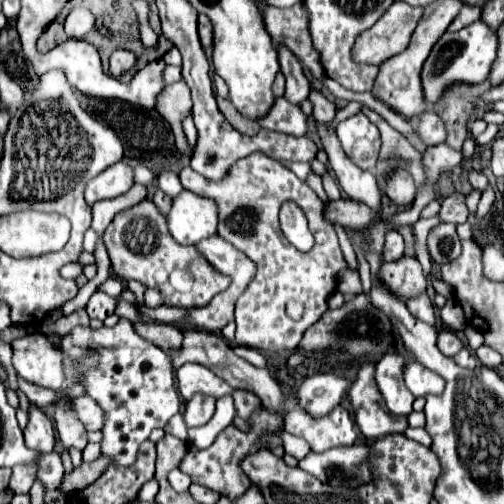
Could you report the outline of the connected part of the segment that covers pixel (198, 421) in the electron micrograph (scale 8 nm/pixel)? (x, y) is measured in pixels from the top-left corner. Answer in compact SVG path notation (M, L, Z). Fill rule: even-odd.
M194 396L194 400L188 400L186 402L186 410L184 410L184 420L186 424L192 428L192 426L202 426L206 424L212 414L214 414L214 398L212 396Z

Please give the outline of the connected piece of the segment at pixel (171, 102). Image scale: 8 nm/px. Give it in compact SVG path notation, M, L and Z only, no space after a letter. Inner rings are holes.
M178 80L178 82L166 86L164 92L158 96L156 110L160 112L162 118L168 118L166 122L172 126L178 150L182 154L190 154L188 144L184 140L184 132L182 132L182 120L192 112L192 100L190 100L188 84L184 80Z

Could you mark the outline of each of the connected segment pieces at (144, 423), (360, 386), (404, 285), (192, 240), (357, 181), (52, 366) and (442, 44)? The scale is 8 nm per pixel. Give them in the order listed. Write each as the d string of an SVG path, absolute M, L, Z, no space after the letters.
M120 318L114 328L74 328L70 336L62 338L62 348L72 360L80 360L82 354L92 348L100 354L96 370L82 368L82 386L106 412L106 424L102 428L102 454L110 456L118 466L130 466L136 460L138 446L148 440L154 428L164 424L178 414L180 398L174 386L174 368L170 356L152 342L140 338L130 320Z
M362 362L358 376L348 390L350 402L356 410L356 424L360 432L370 440L378 440L394 432L404 432L408 428L404 416L394 416L386 412L386 404L382 404L382 394L378 392L374 380L374 368L374 362Z
M402 256L396 262L382 264L380 278L402 300L418 296L422 290L426 290L426 278L422 266L414 256Z
M184 190L174 198L168 226L178 244L196 246L200 240L216 234L218 206L210 198Z
M348 102L344 108L340 108L340 112L336 112L334 120L330 124L318 124L316 122L316 132L322 140L322 146L328 154L328 162L330 168L334 170L340 188L348 194L350 200L358 200L362 204L366 204L368 208L382 208L382 190L378 186L378 180L372 172L366 172L362 168L358 168L342 150L340 140L336 136L336 126L358 114L362 108L360 102Z
M32 332L24 338L14 340L12 348L14 368L20 378L50 390L60 390L64 386L62 354L54 350L48 336Z
M482 20L458 32L442 34L442 38L434 44L430 56L426 58L420 74L426 104L432 108L432 104L436 104L444 96L444 92L454 84L472 84L472 86L482 84L488 78L490 66L496 58L496 46L498 46L496 32L492 32Z

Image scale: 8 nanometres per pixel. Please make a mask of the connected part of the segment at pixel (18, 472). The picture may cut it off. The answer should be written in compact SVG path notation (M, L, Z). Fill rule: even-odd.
M35 462L28 465L17 465L12 468L12 478L10 478L10 490L14 494L29 493L36 480L37 465Z

